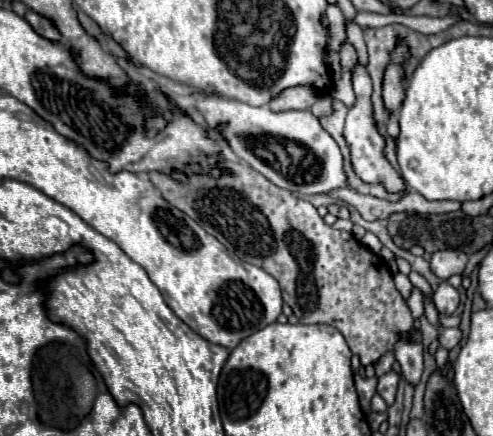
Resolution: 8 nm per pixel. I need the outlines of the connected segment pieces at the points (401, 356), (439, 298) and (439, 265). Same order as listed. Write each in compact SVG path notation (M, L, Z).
M400 340L394 346L394 358L402 366L404 378L416 386L420 382L424 369L423 345L412 340Z
M442 282L438 286L438 290L434 292L432 300L434 300L434 304L436 304L436 308L438 308L440 314L448 314L450 316L458 308L460 296L458 296L456 288L452 288L448 282Z
M442 250L434 252L430 258L430 268L440 280L448 280L452 274L462 274L468 256L460 250Z

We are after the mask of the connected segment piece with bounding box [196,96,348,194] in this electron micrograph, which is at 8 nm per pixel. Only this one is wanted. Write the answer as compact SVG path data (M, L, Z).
M196 96L196 102L196 110L210 128L226 124L220 134L228 140L232 152L276 186L300 194L328 194L348 186L340 146L310 110L272 112L268 106L250 106L222 96Z

